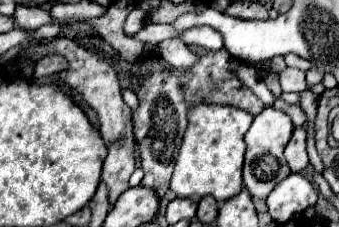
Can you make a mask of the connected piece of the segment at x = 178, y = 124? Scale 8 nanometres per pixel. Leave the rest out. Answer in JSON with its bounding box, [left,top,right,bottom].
[133,46,265,196]

